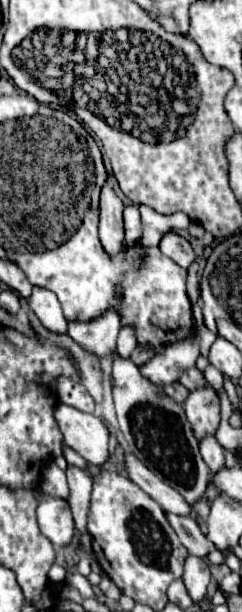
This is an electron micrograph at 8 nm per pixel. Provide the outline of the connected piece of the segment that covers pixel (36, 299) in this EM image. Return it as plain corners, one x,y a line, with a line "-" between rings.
33,286
33,292
29,296
29,306
47,330
57,332
57,334
67,332
67,320
63,316
61,304
51,290
41,288
41,286

